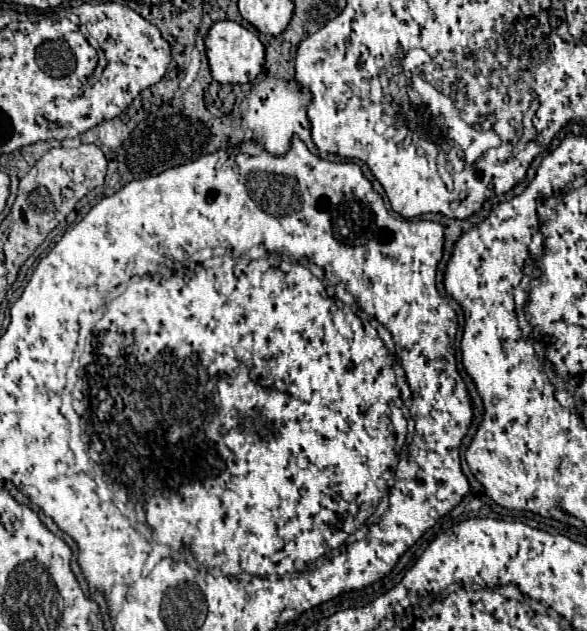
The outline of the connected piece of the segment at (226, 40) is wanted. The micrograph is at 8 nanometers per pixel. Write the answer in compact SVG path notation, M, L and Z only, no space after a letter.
M219 20L213 22L213 26L209 28L209 32L205 34L205 54L209 60L209 68L211 68L211 76L221 82L221 84L245 84L249 80L253 80L265 62L265 48L261 44L261 40L249 32L247 28L243 28L237 22L231 20Z

